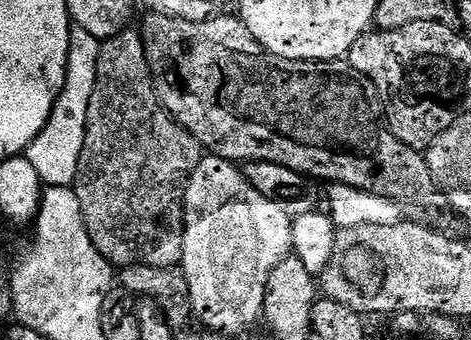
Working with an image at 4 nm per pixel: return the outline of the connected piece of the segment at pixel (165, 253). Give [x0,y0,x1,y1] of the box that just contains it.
[73,119,201,268]

